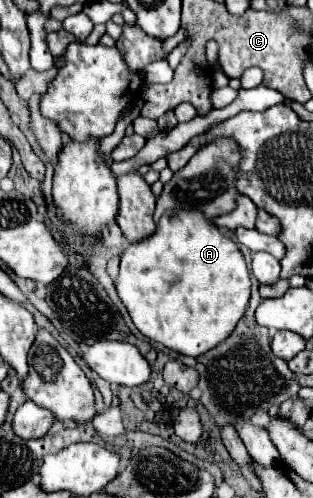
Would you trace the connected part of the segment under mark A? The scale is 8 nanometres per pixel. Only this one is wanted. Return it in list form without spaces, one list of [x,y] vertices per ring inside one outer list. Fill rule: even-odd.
[[[199,212],[163,216],[153,236],[129,244],[115,282],[139,332],[171,350],[201,356],[223,342],[245,314],[251,280],[237,244]]]

